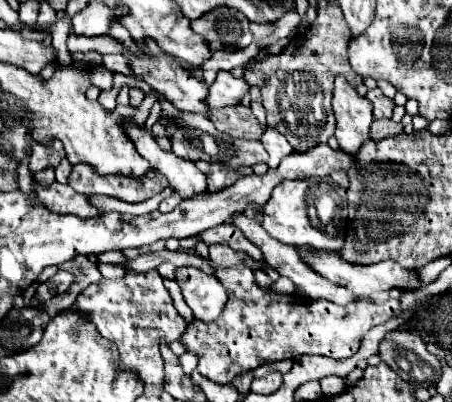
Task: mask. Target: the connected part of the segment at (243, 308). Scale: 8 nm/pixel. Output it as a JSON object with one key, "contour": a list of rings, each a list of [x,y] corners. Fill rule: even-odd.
{"contour":[[[217,267],[215,277],[227,287],[229,301],[225,311],[213,323],[195,319],[179,339],[189,353],[199,357],[197,371],[215,383],[231,383],[233,377],[247,373],[265,361],[295,359],[303,353],[347,359],[359,351],[365,333],[373,325],[381,325],[403,313],[399,299],[389,299],[383,305],[357,301],[345,307],[331,301],[311,303],[301,297],[289,297],[287,301],[285,295],[259,287],[253,269],[249,267]]]}

